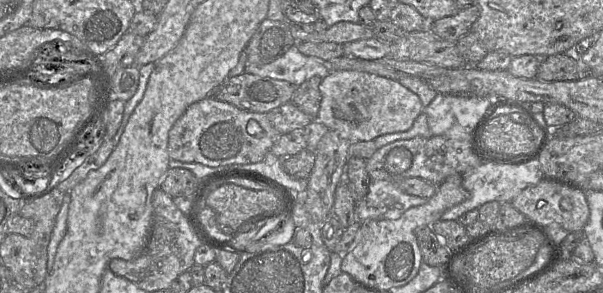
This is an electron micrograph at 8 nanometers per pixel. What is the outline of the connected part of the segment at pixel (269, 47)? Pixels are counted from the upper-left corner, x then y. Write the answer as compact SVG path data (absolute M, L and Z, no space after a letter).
M266 18L247 45L247 65L265 65L284 55L298 44L290 30L290 22Z

